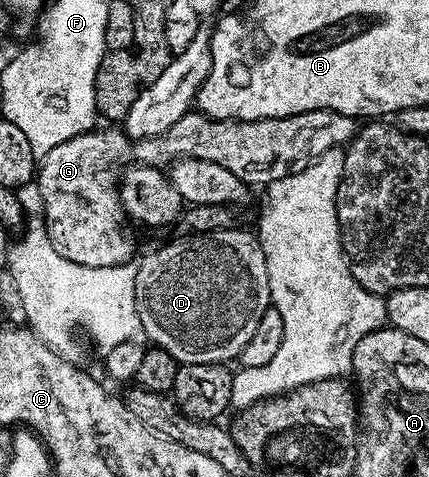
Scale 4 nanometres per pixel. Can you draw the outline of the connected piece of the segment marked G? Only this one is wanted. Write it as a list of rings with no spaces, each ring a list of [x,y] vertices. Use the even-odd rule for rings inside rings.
[[[106,127],[102,130],[95,128],[91,132],[76,135],[67,142],[60,143],[48,152],[36,170],[36,186],[38,185],[38,197],[42,200],[42,213],[46,234],[50,236],[50,245],[64,259],[72,259],[72,263],[80,263],[84,267],[116,267],[125,265],[131,260],[134,253],[134,245],[126,238],[122,230],[124,210],[122,201],[118,198],[119,186],[116,184],[116,173],[113,169],[121,161],[129,162],[135,146],[121,128]]]

